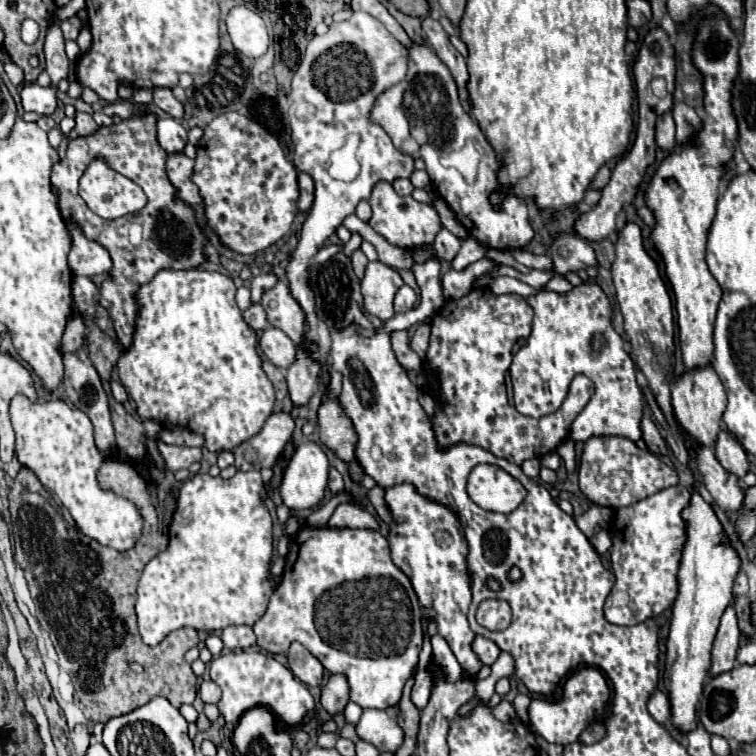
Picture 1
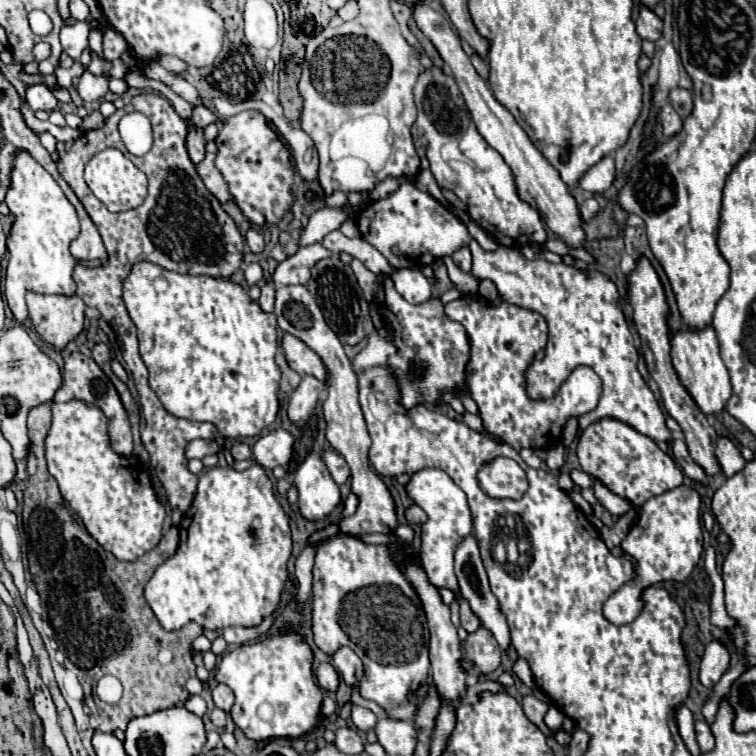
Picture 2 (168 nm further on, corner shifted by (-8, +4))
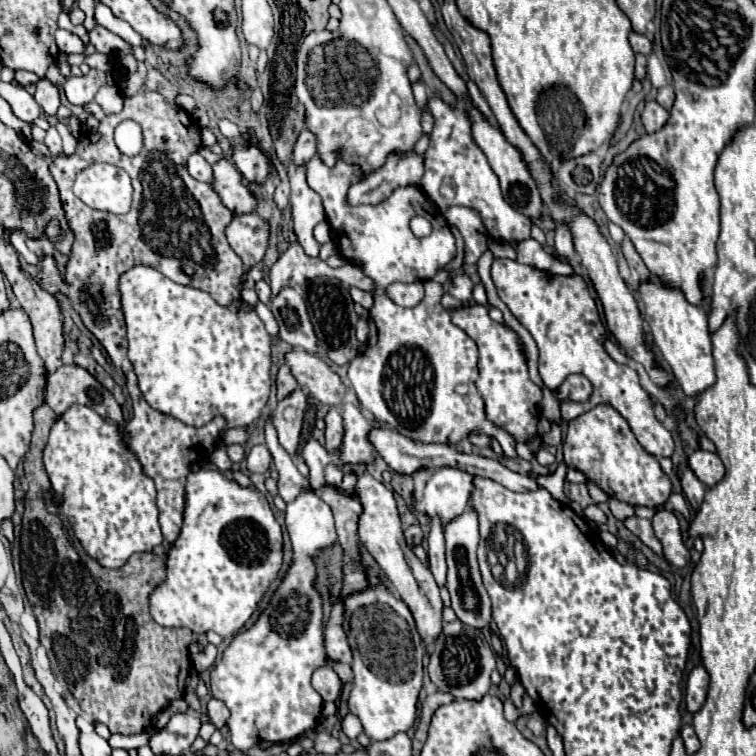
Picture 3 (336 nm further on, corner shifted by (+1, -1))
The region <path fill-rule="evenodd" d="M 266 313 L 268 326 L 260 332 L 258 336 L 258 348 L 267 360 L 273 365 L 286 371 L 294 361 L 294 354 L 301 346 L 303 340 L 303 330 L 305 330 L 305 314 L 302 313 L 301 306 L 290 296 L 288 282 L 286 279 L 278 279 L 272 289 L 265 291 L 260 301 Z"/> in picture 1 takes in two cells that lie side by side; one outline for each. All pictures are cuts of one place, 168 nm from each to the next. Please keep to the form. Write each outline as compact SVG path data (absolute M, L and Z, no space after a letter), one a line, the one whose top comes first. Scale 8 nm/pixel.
M278 279L272 289L265 291L260 301L270 326L282 329L295 346L301 346L305 330L305 314L301 306L290 296L286 279Z
M268 325L258 336L258 348L273 365L286 371L294 361L297 348L282 329Z

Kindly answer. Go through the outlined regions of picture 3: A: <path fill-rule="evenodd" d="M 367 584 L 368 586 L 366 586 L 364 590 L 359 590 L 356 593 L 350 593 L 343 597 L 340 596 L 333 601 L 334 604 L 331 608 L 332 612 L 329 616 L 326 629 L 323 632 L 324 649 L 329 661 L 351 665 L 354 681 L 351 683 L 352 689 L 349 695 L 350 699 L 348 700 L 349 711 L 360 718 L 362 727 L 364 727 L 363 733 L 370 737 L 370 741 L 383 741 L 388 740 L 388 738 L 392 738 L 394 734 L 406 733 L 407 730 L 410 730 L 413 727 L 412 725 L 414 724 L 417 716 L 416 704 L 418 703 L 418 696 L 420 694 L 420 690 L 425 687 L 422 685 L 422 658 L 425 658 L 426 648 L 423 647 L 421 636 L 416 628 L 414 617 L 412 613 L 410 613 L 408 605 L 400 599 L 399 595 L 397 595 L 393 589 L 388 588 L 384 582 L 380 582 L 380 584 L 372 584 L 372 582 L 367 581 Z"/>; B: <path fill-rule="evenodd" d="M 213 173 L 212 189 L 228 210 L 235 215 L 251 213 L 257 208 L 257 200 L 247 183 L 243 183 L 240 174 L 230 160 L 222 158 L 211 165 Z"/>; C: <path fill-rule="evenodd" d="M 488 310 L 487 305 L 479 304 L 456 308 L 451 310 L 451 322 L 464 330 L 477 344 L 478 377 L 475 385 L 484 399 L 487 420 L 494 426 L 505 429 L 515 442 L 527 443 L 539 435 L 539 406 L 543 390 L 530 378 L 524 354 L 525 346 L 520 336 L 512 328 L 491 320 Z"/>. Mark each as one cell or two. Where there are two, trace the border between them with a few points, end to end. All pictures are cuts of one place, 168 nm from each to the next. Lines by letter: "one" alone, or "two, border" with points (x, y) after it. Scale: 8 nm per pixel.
A: two, border (334, 604), (336, 602), (342, 610), (341, 625), (352, 655), (351, 664)
B: one
C: one

